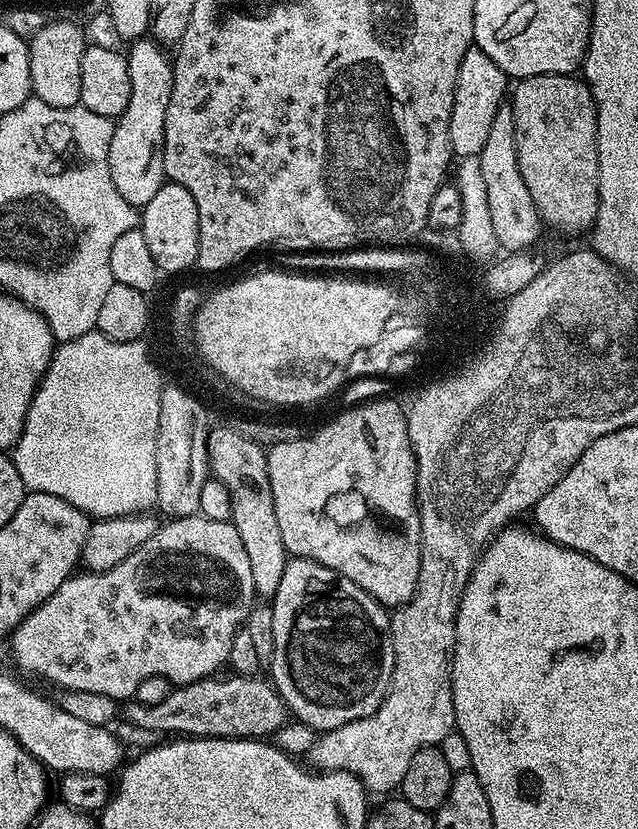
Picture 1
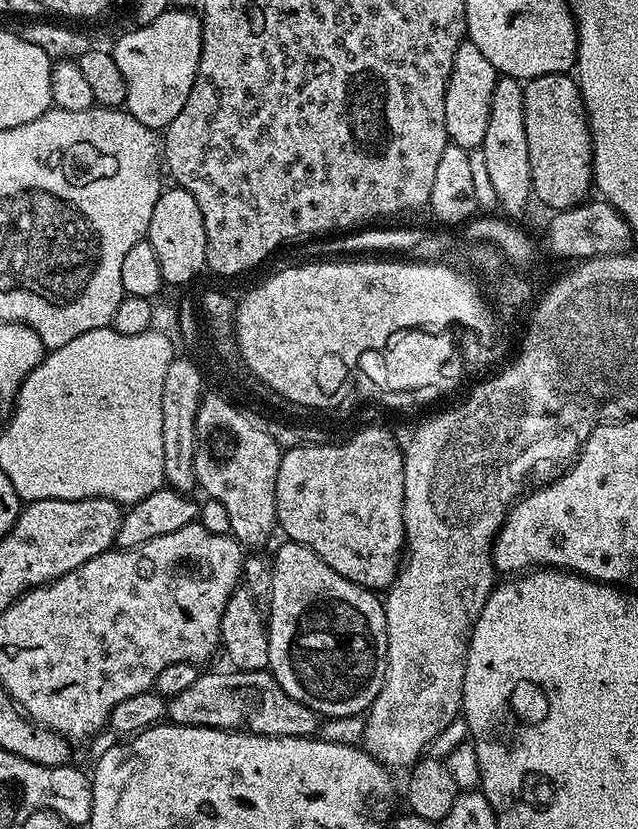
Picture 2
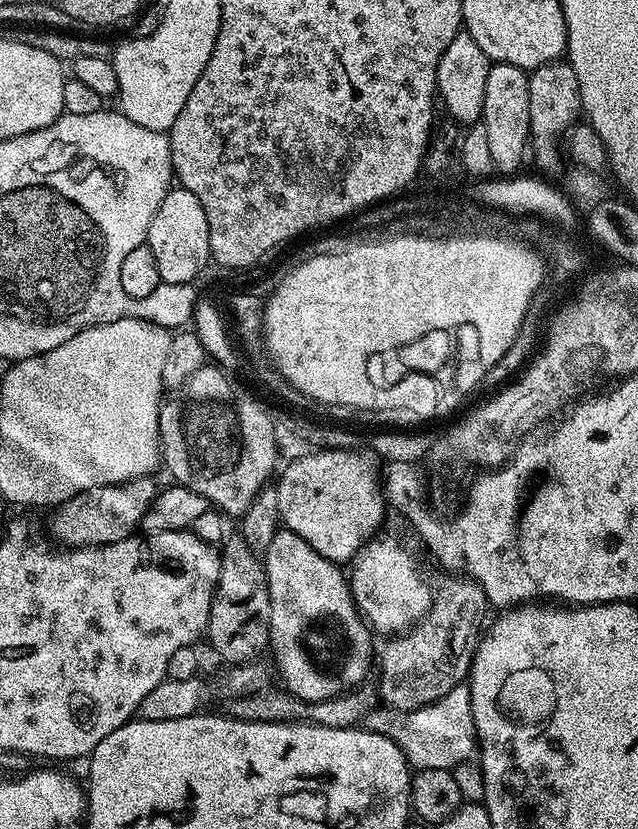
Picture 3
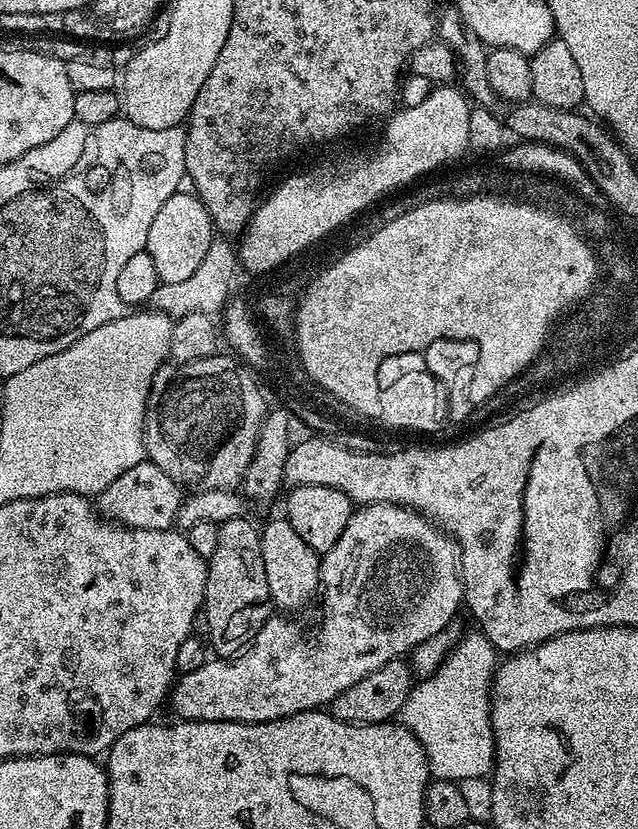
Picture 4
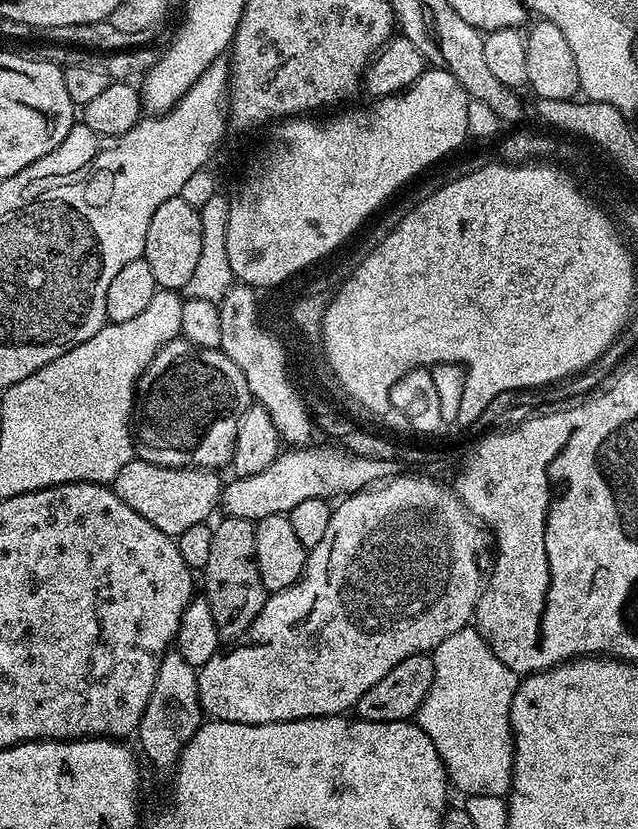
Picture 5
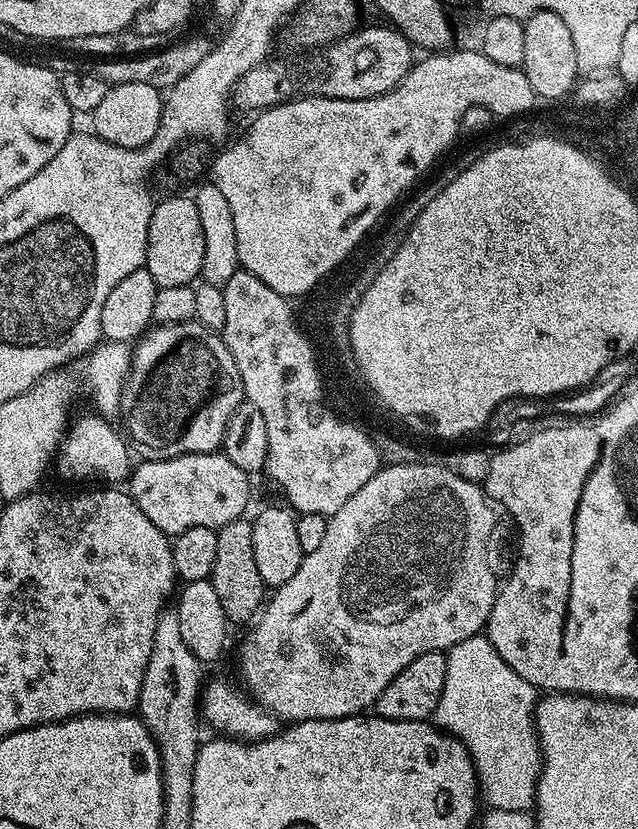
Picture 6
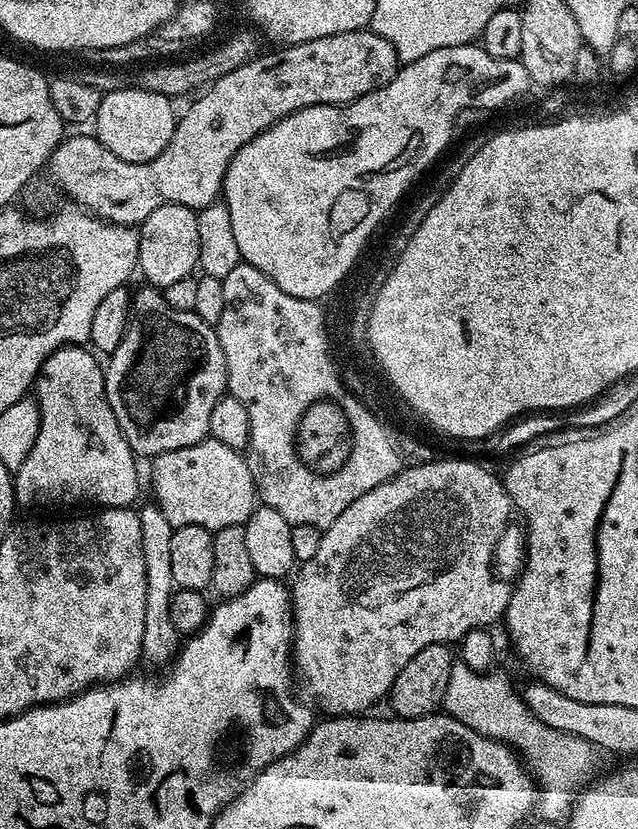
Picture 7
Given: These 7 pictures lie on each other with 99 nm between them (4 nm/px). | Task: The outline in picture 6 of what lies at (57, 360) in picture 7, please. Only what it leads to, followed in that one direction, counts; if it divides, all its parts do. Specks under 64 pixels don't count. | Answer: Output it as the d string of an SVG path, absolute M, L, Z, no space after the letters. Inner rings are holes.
M100 414L92 416L80 416L69 423L61 441L60 447L56 449L54 457L54 472L64 480L108 480L104 482L124 482L130 475L130 463L128 464L128 452L130 456L130 444L119 431L115 432L107 424L105 417Z

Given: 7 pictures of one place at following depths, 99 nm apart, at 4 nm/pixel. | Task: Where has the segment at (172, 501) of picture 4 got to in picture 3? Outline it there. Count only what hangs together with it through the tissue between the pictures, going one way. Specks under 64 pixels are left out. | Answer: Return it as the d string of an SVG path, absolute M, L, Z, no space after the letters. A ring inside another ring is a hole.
M143 476L127 480L125 484L107 484L90 488L87 492L78 492L74 498L70 498L65 504L59 505L56 517L52 520L52 536L61 540L61 545L73 548L100 548L103 544L122 542L130 535L133 535L143 525L144 515L150 510L150 506L156 500L158 484L155 484L152 476Z

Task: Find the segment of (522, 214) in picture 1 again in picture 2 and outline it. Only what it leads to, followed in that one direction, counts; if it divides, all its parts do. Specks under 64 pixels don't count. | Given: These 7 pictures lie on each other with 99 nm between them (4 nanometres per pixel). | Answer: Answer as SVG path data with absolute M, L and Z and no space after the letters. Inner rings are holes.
M500 78L496 81L482 153L485 156L490 183L494 186L494 194L499 200L499 207L504 207L508 212L522 211L532 196L532 175L524 121L524 84L515 78Z

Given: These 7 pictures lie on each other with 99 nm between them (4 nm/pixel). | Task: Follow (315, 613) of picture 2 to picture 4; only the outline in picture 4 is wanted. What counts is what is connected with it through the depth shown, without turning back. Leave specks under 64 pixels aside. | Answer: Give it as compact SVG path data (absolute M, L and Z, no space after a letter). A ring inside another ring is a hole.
M287 518L272 520L263 525L260 533L260 549L262 562L266 562L266 582L270 586L272 603L277 609L300 608L303 604L313 603L320 586L321 557L298 534L294 534L294 526L290 526Z

